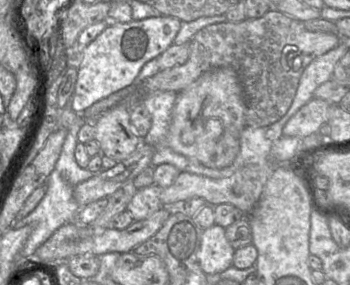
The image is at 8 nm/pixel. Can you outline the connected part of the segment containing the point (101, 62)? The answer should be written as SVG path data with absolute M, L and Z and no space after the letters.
M156 16L107 26L83 51L72 96L73 111L81 114L101 99L132 85L144 64L174 43L181 22L174 16Z

